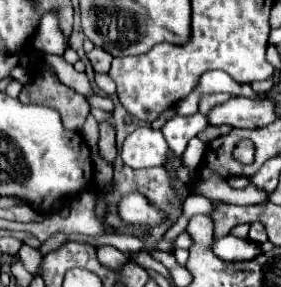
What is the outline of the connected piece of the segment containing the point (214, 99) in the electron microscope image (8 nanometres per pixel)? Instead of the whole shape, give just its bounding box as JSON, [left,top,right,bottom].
[199,93,231,113]

